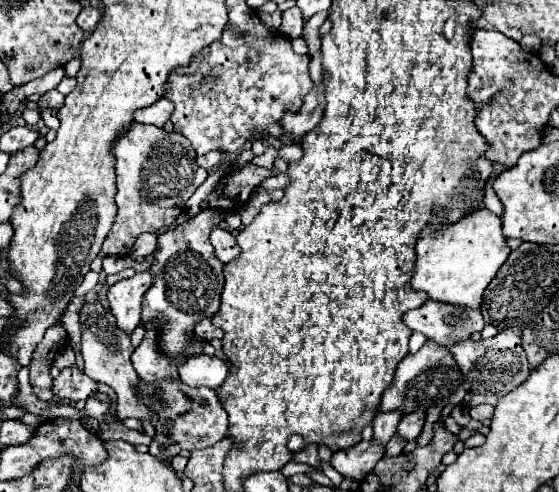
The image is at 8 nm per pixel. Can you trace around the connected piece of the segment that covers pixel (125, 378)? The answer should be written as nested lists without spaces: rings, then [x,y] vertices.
[[[87,302],[81,308],[81,326],[83,326],[83,338],[81,338],[81,348],[83,348],[83,360],[85,360],[85,374],[97,382],[103,382],[111,386],[117,394],[117,416],[123,418],[139,418],[139,420],[149,420],[151,424],[157,422],[157,416],[145,408],[141,398],[137,396],[137,372],[133,370],[131,364],[131,354],[133,346],[131,340],[121,334],[115,326],[115,318],[109,310],[105,310],[103,304],[99,302]]]

